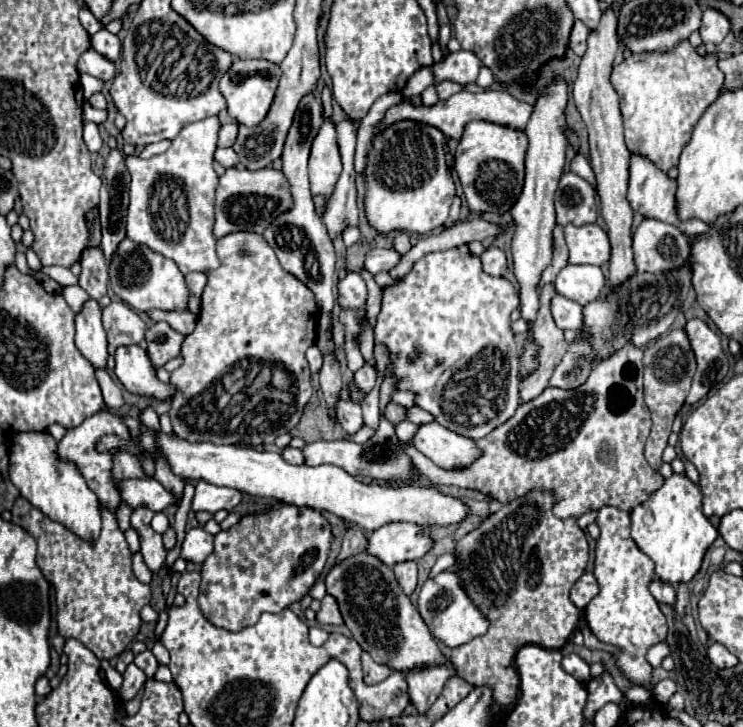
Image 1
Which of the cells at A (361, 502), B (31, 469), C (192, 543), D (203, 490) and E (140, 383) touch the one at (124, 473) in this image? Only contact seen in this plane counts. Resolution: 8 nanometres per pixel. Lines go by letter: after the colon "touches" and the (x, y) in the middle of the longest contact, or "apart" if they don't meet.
A: touches (126, 451)
B: apart
C: apart
D: apart
E: apart

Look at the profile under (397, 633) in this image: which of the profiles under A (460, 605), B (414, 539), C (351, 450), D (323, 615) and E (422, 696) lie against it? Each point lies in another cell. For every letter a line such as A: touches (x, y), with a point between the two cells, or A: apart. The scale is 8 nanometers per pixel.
A: touches (427, 625)
B: touches (378, 559)
C: apart
D: touches (338, 606)
E: touches (425, 668)

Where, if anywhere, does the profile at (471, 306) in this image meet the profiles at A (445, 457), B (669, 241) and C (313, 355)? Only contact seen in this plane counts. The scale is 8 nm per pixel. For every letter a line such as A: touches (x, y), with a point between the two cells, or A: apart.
A: touches (453, 431)
B: apart
C: apart

